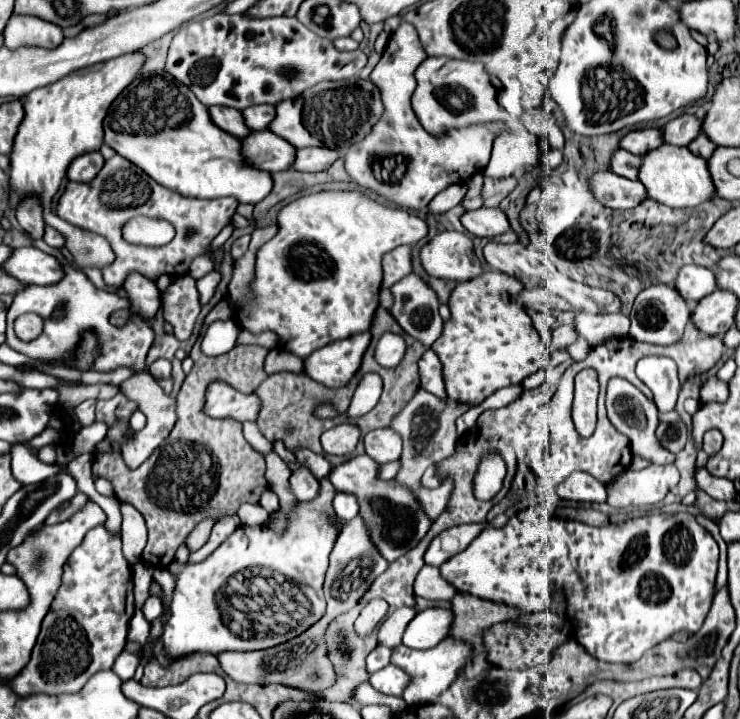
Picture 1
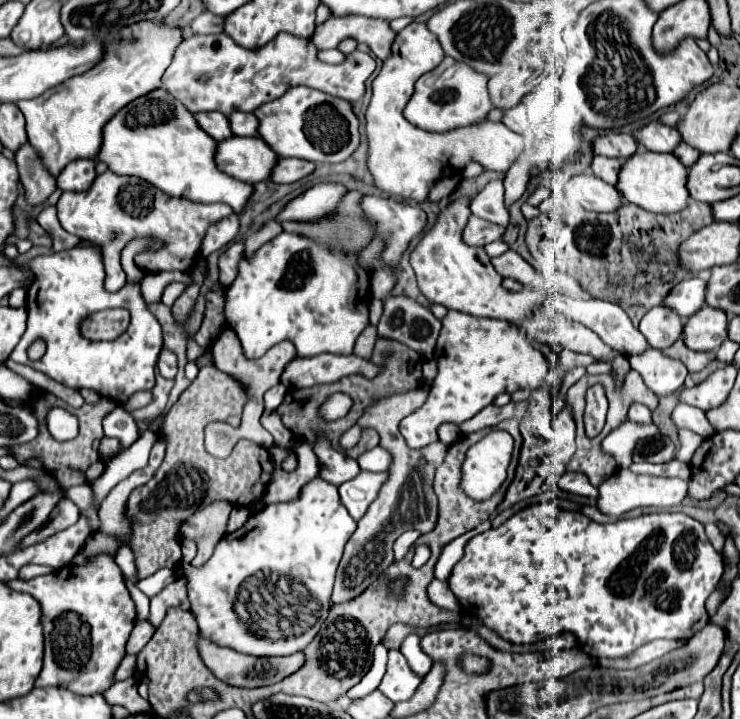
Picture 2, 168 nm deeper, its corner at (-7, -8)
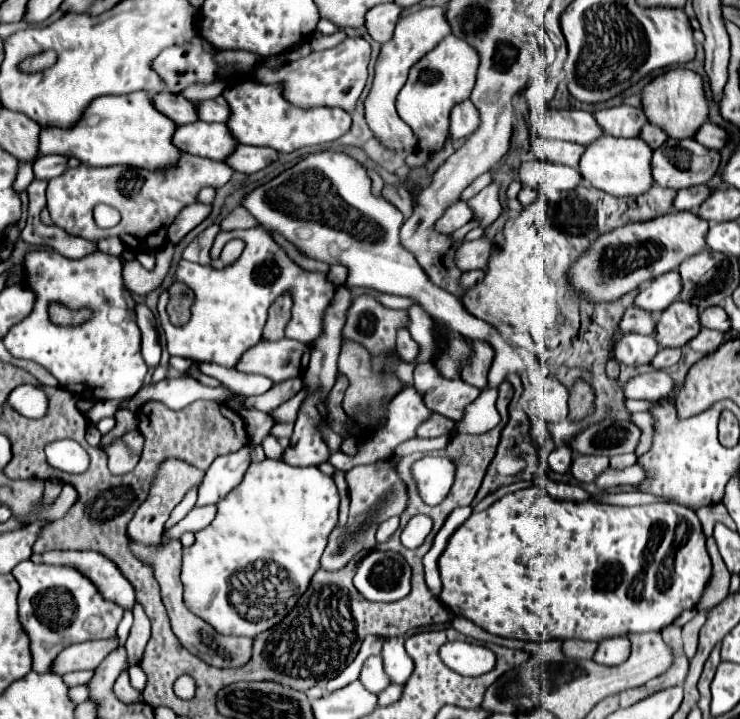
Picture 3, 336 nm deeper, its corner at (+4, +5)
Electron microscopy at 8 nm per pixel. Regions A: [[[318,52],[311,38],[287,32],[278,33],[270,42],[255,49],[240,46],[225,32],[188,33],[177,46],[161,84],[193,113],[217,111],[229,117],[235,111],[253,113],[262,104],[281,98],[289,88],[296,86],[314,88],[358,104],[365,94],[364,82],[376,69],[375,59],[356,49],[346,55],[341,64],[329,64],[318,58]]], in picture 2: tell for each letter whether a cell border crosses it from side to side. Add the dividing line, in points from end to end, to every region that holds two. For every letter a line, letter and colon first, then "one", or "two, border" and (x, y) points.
A: one

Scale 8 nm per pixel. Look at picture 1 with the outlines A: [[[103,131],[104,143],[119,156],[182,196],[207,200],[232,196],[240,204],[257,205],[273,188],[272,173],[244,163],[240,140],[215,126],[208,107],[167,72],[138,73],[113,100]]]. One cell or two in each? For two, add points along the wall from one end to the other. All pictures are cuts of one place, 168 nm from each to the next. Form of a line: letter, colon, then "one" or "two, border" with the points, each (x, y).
A: one

